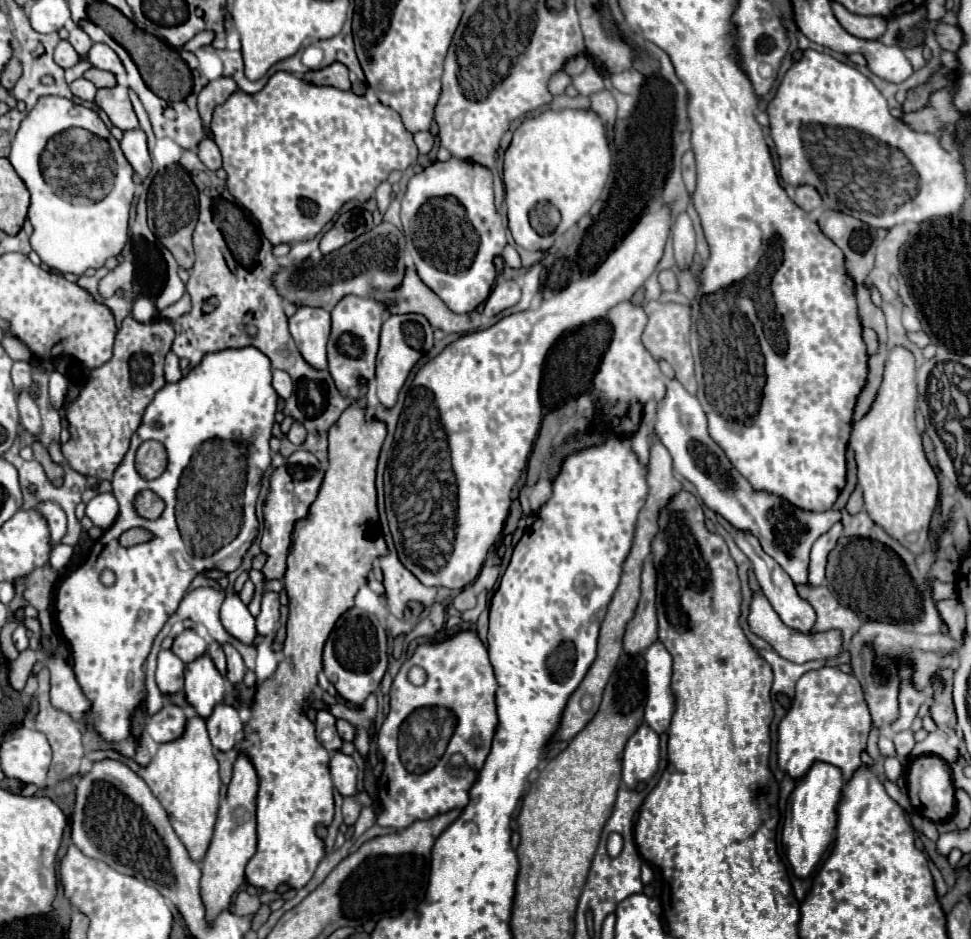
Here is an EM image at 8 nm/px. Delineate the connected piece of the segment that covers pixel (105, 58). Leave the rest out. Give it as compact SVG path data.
M95 43L95 45L91 47L91 53L89 53L87 61L89 61L93 67L105 69L105 71L109 71L109 73L113 73L113 75L121 75L121 73L123 73L123 63L121 63L121 59L119 59L117 53L115 53L109 45L105 45L105 43Z

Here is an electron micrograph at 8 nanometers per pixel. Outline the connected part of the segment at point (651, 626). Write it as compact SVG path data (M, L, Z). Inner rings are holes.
M647 557L641 575L641 599L635 617L627 625L623 649L627 653L641 653L645 647L657 641L657 609L655 609L655 585L657 571L653 561Z

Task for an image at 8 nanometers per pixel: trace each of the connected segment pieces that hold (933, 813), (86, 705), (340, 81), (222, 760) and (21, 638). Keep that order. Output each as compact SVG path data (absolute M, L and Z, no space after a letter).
M935 755L915 757L907 775L911 805L931 821L945 821L955 813L955 787L947 763Z
M49 657L47 667L51 671L51 705L65 711L73 721L87 727L87 715L91 711L91 701L83 695L73 669L61 657Z
M331 63L323 69L317 71L309 71L303 75L305 81L315 83L315 85L333 85L337 89L349 91L351 89L351 81L349 81L349 69L343 63Z
M215 751L215 757L217 757L217 761L219 761L219 773L221 773L221 781L225 783L225 785L229 785L229 781L231 781L231 769L233 769L233 763L235 763L235 753L233 751L229 751L229 753L223 753L223 751Z
M17 625L17 629L15 629L15 633L13 633L13 643L15 643L15 647L17 647L17 651L25 651L27 647L29 647L29 639L27 639L27 629L25 629L25 625Z

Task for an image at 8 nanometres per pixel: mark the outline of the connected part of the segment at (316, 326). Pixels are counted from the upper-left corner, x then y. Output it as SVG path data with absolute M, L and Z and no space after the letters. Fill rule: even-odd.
M299 307L293 317L289 317L289 331L303 359L313 369L327 369L327 339L329 339L331 319L325 309L319 307Z

